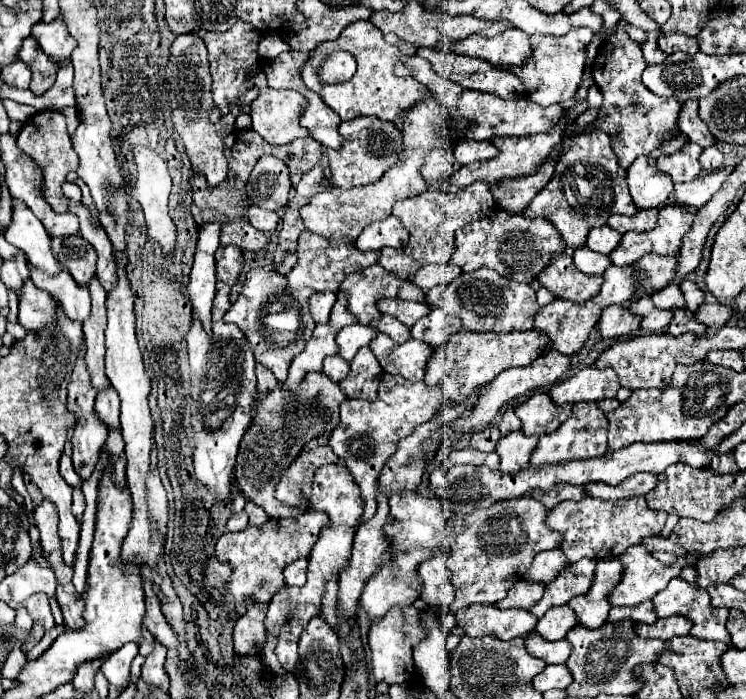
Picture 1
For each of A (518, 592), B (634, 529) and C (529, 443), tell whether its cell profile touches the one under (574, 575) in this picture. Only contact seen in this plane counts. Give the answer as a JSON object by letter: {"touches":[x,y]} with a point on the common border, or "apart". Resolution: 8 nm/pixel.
{"A":{"touches":[539,599]},"B":{"touches":[581,559]},"C":"apart"}

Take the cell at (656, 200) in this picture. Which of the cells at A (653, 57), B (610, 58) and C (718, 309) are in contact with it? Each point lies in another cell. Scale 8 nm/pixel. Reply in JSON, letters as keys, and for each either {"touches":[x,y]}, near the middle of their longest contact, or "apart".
{"A":"apart","B":{"touches":[639,157]},"C":"apart"}

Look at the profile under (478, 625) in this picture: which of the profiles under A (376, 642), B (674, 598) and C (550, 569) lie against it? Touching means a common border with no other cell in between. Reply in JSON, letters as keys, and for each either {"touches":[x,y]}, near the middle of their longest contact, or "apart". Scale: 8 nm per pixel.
{"A":"apart","B":"apart","C":"apart"}

